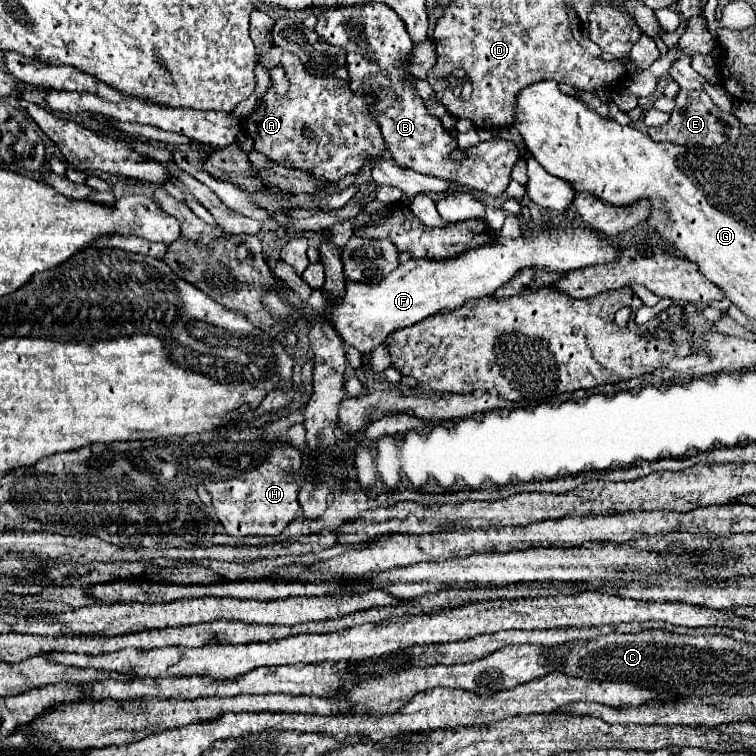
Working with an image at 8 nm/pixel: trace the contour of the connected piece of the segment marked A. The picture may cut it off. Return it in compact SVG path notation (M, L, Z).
M276 45L260 57L260 63L268 71L280 65L290 87L284 95L278 95L268 87L256 109L242 119L246 133L254 139L256 151L264 153L278 165L314 173L328 183L338 183L342 177L358 173L366 163L384 155L386 143L378 121L370 111L370 103L374 103L372 95L354 93L348 87L348 81L338 79L336 75L312 77L294 53Z

